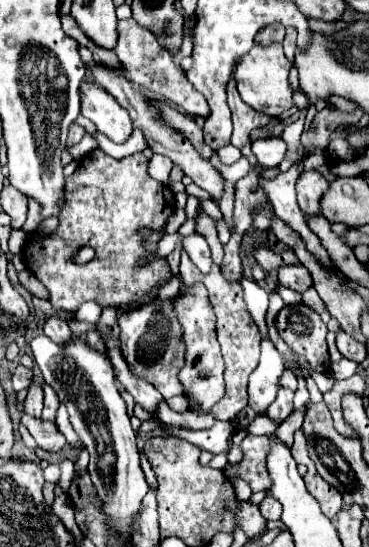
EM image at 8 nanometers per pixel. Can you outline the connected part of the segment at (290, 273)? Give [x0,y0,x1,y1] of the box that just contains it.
[276,266,312,292]

